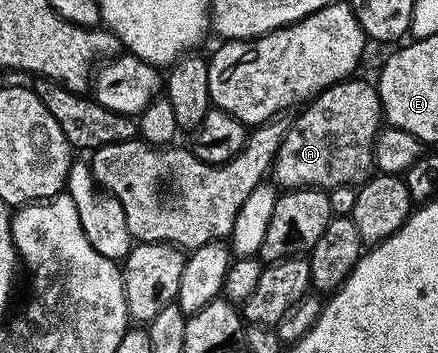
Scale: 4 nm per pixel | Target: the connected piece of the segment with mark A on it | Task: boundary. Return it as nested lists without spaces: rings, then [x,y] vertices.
[[[359,78],[345,79],[325,88],[298,112],[295,125],[284,132],[270,169],[280,188],[349,187],[362,184],[372,174],[375,138],[385,120],[376,84]]]

